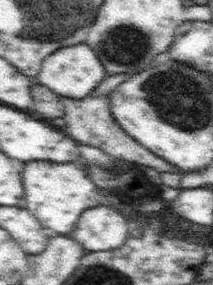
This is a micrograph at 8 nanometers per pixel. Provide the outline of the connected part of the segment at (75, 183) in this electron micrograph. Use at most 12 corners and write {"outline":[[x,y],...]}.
{"outline":[[26,162],[18,205],[51,234],[111,202],[76,163]]}

